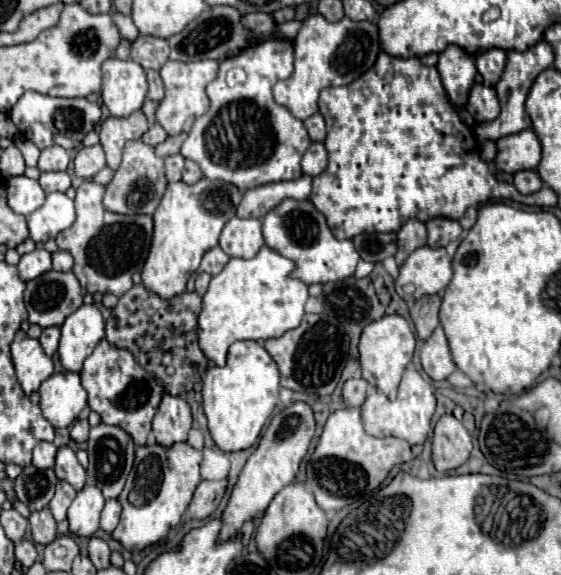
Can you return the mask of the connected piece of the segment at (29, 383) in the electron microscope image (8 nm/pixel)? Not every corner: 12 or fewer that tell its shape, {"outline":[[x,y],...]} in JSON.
{"outline":[[22,330],[12,362],[26,394],[54,372],[40,342]]}

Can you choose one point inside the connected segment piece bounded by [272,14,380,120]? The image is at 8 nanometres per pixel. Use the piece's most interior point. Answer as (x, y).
(341, 51)

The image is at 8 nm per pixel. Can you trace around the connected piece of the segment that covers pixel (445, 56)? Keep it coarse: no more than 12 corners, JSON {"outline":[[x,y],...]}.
{"outline":[[450,44],[436,68],[450,102],[464,106],[476,76],[474,58]]}

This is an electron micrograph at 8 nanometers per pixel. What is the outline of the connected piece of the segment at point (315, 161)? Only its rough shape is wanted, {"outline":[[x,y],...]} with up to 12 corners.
{"outline":[[312,142],[302,158],[302,172],[318,176],[328,164],[322,142]]}

